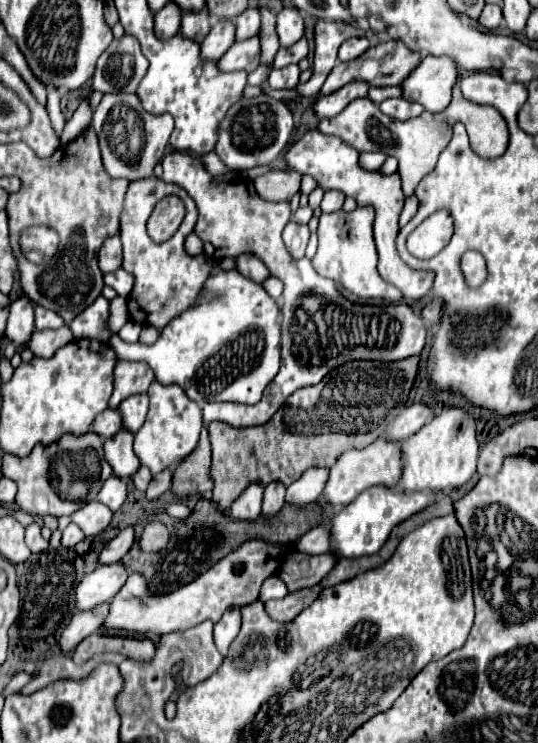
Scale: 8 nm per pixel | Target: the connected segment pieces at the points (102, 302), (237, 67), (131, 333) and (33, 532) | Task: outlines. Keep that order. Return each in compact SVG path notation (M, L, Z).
M98 297L90 307L86 307L80 315L76 315L68 327L74 337L88 337L98 341L108 341L110 331L106 331L106 321L110 315L110 305L104 297Z
M256 37L248 39L248 41L240 41L240 43L234 43L226 53L224 57L216 63L216 67L220 71L246 71L246 73L252 73L260 63L260 45L256 41Z
M128 321L128 323L118 331L118 335L120 335L120 339L124 339L124 341L128 341L128 343L136 343L140 331L142 331L140 325L136 325L134 321Z
M32 523L26 527L26 545L32 553L42 553L48 549L48 541L40 535L40 523Z

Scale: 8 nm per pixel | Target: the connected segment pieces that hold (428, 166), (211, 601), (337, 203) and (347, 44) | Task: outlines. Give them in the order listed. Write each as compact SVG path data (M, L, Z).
M460 85L454 87L452 103L442 113L424 111L416 119L396 121L396 119L390 119L388 115L384 115L380 111L380 107L374 101L370 101L368 97L358 97L342 113L328 119L326 125L318 125L318 129L324 135L340 137L344 143L352 145L360 153L362 151L380 151L380 153L386 153L390 157L396 157L398 159L398 173L402 179L402 191L406 197L410 197L414 193L416 185L436 167L438 155L442 153L442 149L450 141L452 125L456 121L466 121L466 115L492 115L492 147L488 145L486 131L484 131L484 159L496 159L496 157L504 155L504 151L508 147L508 125L506 125L504 117L494 107L476 105L472 101L466 101L460 93Z
M246 541L236 551L220 559L204 575L200 575L196 581L164 597L148 597L148 587L144 585L144 577L136 577L136 573L132 573L124 583L124 587L120 589L120 593L116 593L116 597L110 601L110 611L102 627L128 631L142 639L144 637L158 639L166 633L186 631L190 627L196 627L206 619L218 621L230 605L248 605L256 601L264 579L268 579L278 571L278 565L284 555L286 549L282 545L268 545L266 541Z
M326 191L324 199L322 199L322 211L332 213L332 211L342 209L344 199L346 199L346 195L342 191Z
M352 37L340 45L338 59L340 61L352 61L352 59L360 57L368 47L370 47L370 41L366 37Z

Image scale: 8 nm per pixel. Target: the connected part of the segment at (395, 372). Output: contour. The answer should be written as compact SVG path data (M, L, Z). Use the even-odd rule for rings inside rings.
M418 357L388 365L380 365L376 361L350 361L326 375L318 385L298 389L290 395L266 425L232 429L220 421L210 423L210 479L214 483L214 507L220 513L226 513L240 493L252 483L266 487L272 481L280 481L288 487L300 479L306 469L328 467L336 455L348 449L362 449L376 441L392 419L406 407L416 371Z

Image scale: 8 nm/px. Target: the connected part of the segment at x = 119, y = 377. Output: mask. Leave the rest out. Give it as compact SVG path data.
M118 361L114 367L114 391L108 407L116 409L126 397L146 393L152 381L154 381L154 373L148 371L144 363Z

